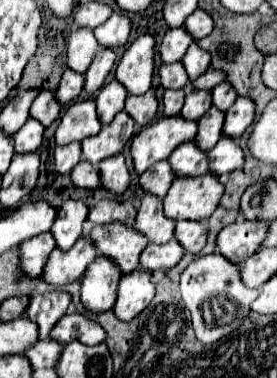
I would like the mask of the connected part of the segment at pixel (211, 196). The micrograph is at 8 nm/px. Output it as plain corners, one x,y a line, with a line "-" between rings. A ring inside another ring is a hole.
201,175
191,179
175,179
163,197
165,215
173,221
203,221
217,209
223,195
223,185
215,175

